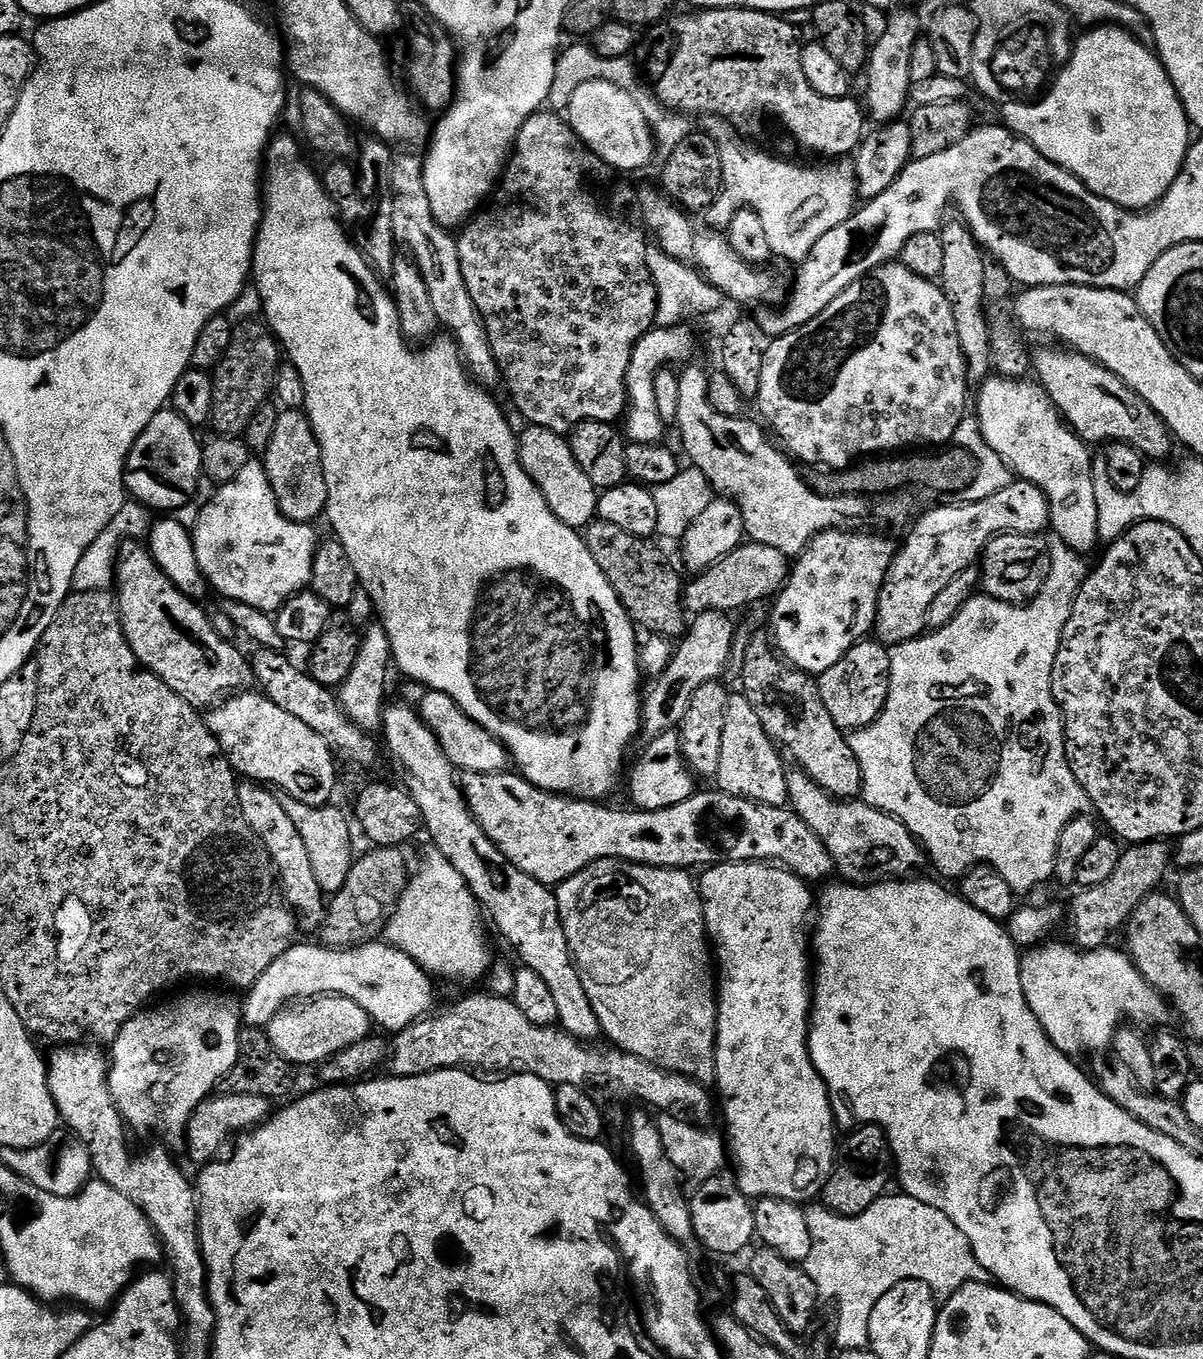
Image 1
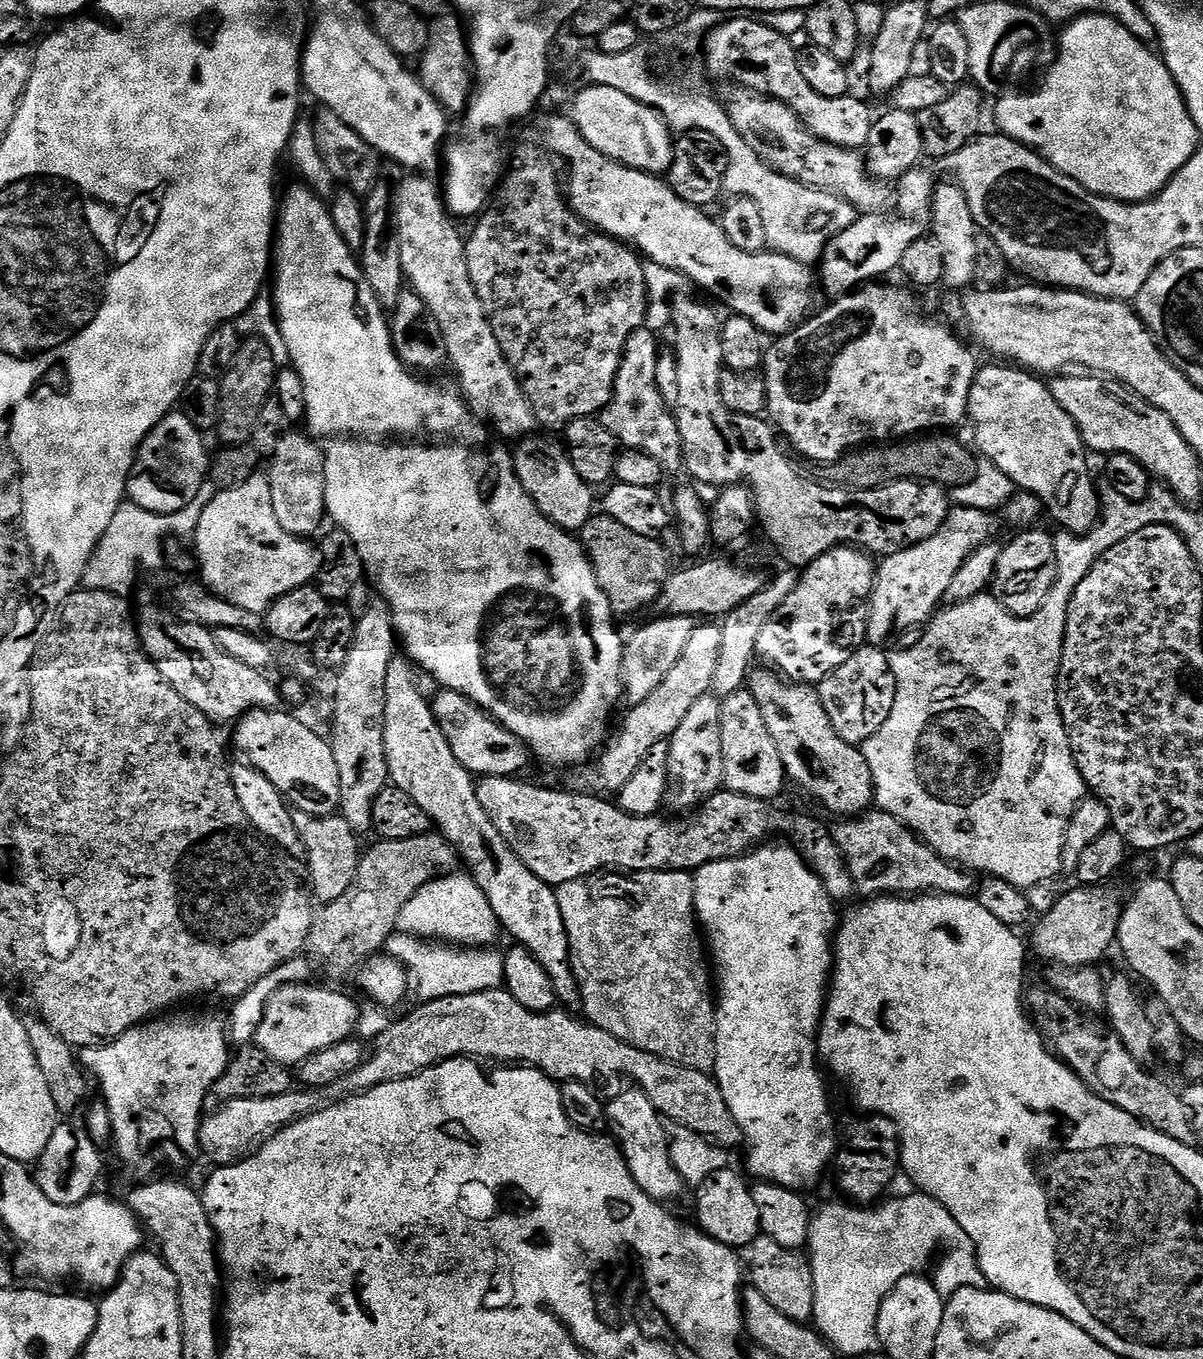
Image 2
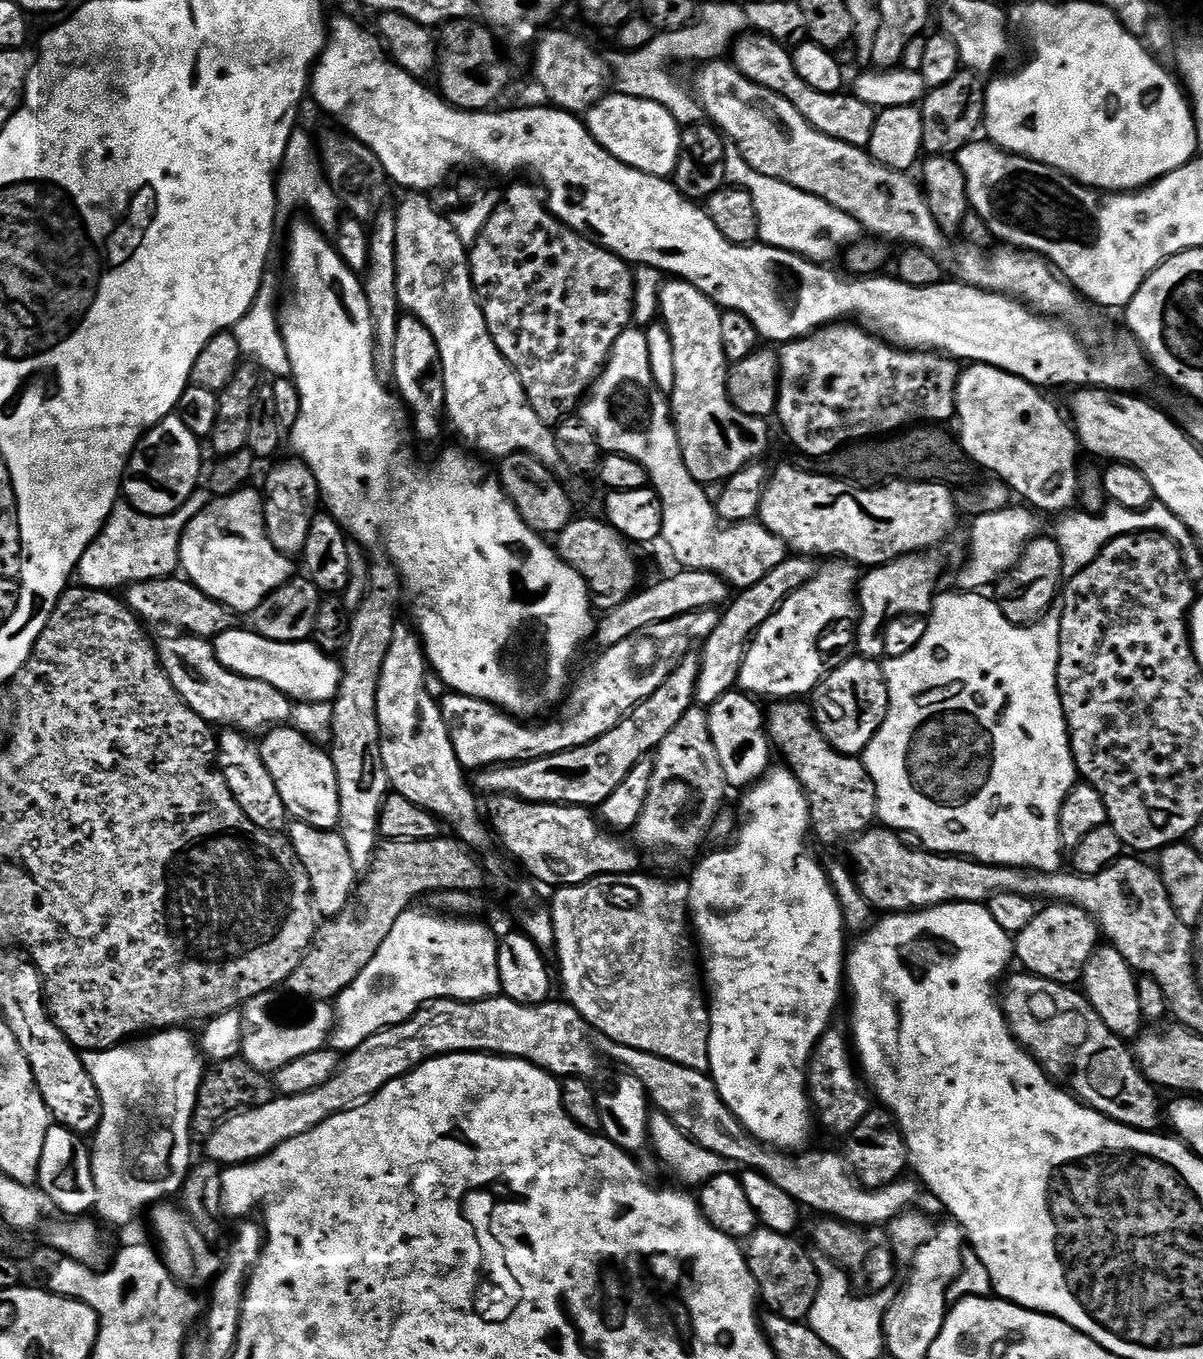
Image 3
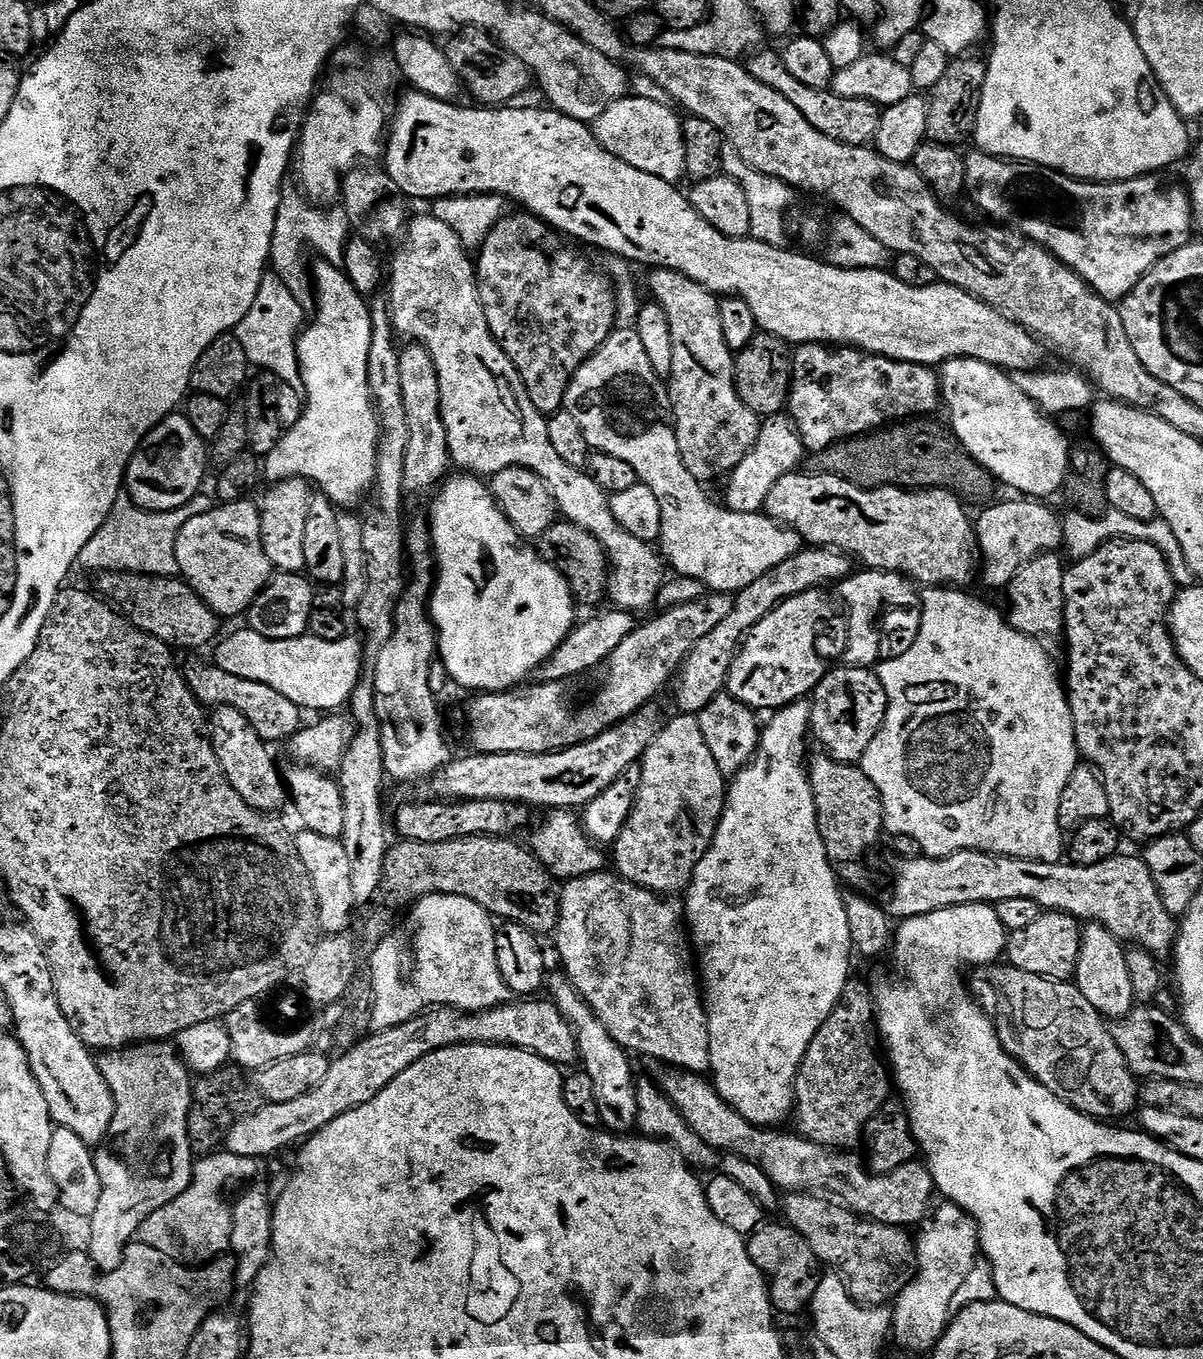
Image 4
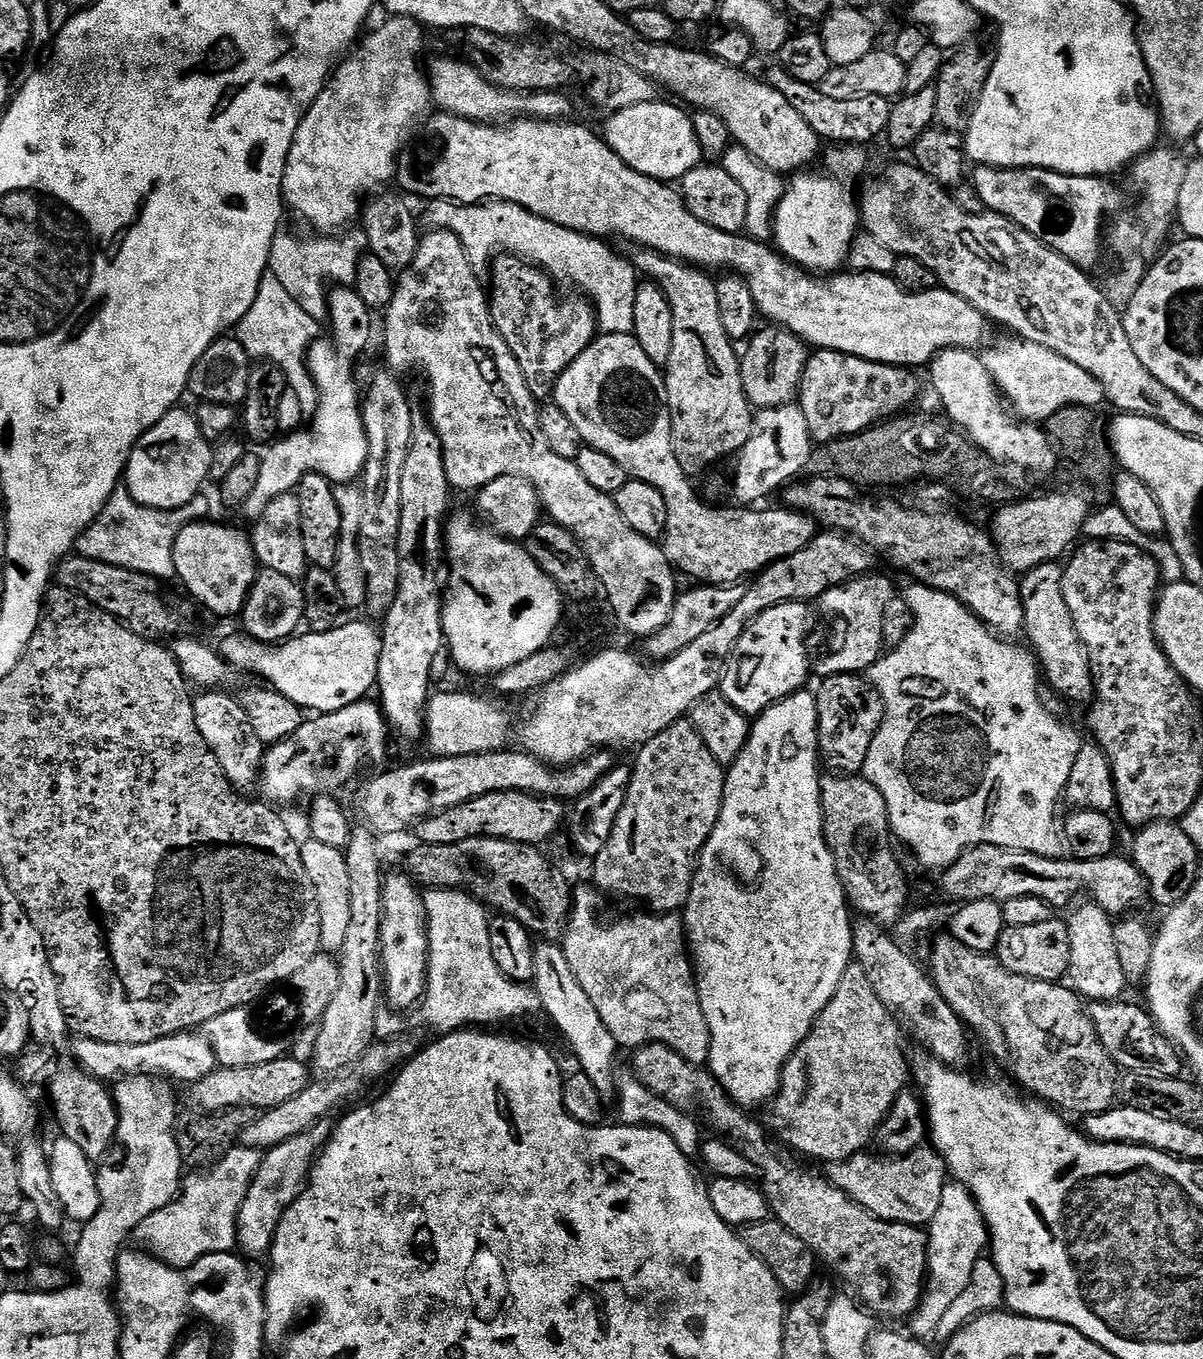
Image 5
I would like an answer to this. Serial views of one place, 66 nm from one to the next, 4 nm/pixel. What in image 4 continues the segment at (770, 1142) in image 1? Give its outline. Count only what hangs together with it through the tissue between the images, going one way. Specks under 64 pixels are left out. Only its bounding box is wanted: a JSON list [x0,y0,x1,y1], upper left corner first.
[686,699,854,1126]

